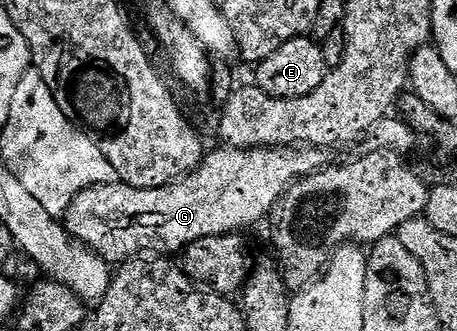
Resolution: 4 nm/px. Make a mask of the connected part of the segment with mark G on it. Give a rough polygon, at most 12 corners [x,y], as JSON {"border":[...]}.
{"border":[[209,149],[169,186],[84,190],[64,227],[109,264],[244,232],[306,170]]}

